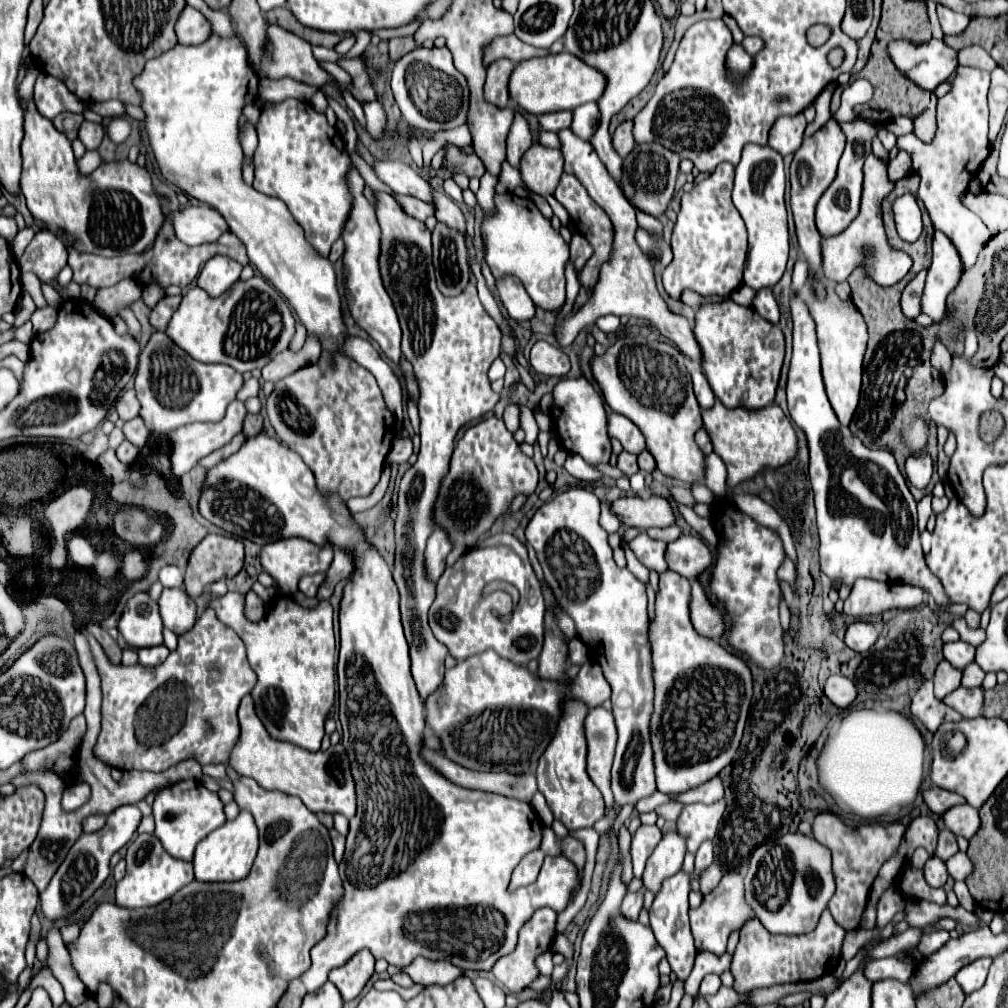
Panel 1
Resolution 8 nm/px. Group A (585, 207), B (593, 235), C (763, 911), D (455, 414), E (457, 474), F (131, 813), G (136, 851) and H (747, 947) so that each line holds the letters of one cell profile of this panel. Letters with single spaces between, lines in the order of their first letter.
A B
C
D
E
F
G
H

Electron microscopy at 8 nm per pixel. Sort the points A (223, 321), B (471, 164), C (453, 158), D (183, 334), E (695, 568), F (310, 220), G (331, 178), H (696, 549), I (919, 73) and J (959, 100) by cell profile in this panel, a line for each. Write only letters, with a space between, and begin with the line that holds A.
A D
B C
E H
F G
I
J

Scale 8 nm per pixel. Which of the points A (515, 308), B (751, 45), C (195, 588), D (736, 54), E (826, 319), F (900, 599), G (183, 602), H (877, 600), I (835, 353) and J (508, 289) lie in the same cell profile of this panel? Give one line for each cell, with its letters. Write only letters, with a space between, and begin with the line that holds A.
A J
B
C
D
E I
F H
G

